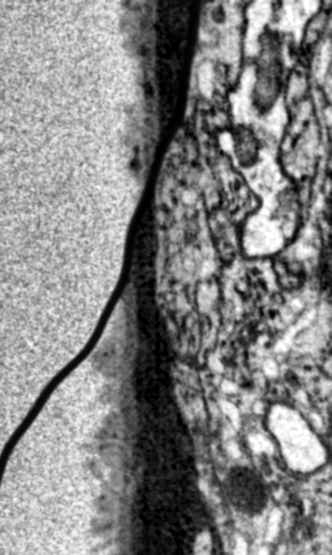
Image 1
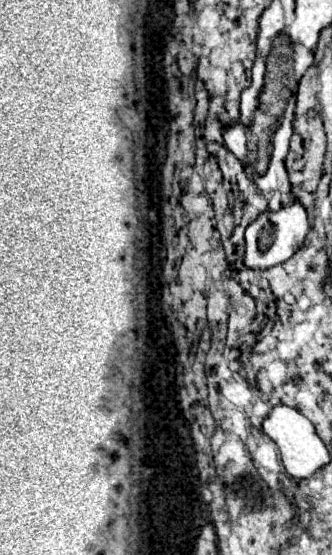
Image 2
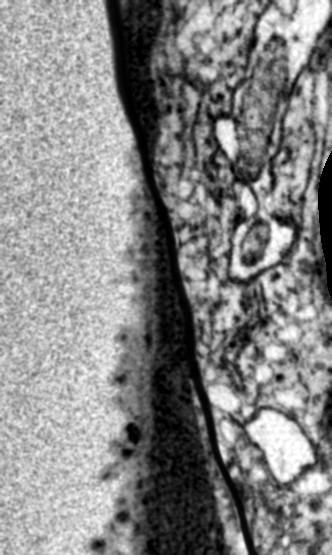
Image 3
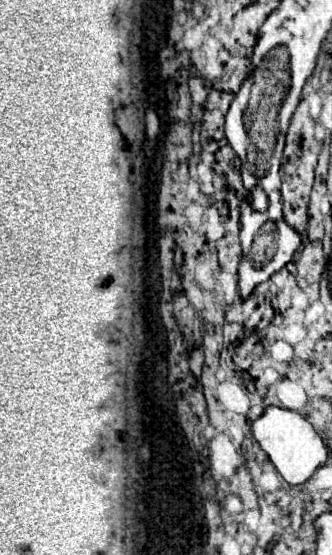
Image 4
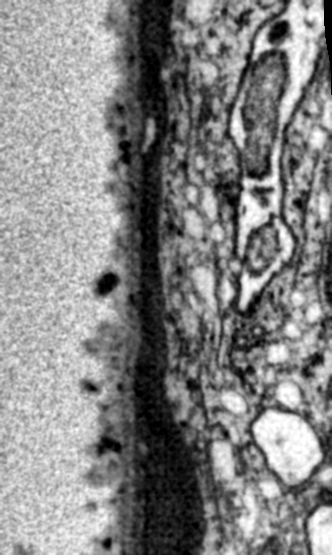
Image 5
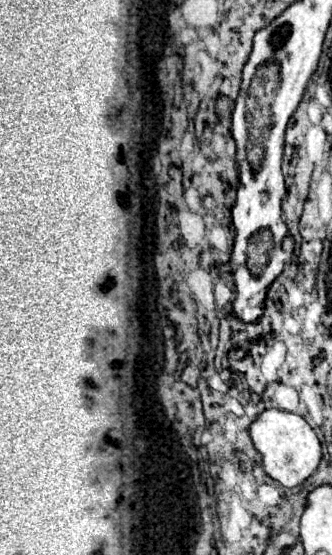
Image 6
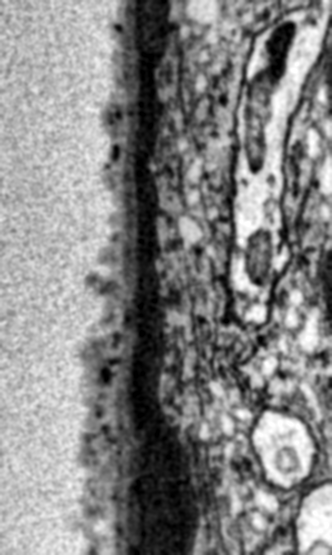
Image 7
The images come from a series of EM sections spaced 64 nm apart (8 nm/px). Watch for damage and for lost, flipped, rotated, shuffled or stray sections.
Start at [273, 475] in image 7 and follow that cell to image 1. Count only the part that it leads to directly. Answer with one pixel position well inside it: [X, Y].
[304, 451]

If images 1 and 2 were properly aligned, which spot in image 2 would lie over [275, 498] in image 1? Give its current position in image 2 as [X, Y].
[278, 499]

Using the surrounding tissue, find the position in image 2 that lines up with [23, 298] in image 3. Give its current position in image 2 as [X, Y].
[15, 300]

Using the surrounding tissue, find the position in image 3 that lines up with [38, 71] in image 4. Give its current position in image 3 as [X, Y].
[54, 68]

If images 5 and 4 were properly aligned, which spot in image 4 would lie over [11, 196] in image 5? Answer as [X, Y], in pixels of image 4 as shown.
[11, 196]

